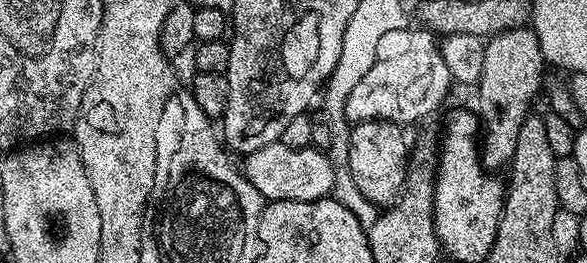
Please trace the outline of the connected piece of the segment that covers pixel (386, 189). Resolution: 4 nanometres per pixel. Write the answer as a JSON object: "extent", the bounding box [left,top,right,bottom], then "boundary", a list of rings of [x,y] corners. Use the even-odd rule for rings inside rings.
{"extent":[348,120,410,208],"boundary":[[[367,120],[356,123],[348,131],[349,174],[355,180],[355,188],[372,206],[388,208],[401,197],[405,188],[405,172],[409,168],[410,147],[405,147],[405,134],[400,125],[387,120]]]}

